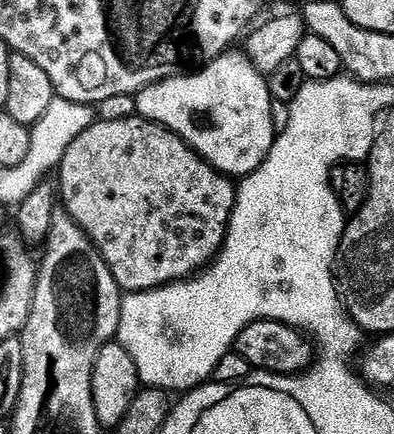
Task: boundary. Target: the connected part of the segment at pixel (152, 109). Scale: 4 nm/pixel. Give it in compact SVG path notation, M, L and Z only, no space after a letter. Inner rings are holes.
M227 51L222 56L217 57L216 60L211 61L209 65L181 77L171 77L168 81L159 81L156 85L149 85L147 89L142 90L137 94L136 101L138 101L138 109L136 109L137 116L144 121L151 121L154 125L161 125L162 128L167 129L168 132L174 133L181 141L185 141L187 145L206 163L218 173L225 175L230 179L241 179L249 177L250 174L255 173L260 167L260 163L267 155L270 154L270 149L274 145L274 138L276 136L274 131L274 124L272 123L272 107L275 102L270 98L270 89L266 86L267 78L259 73L254 68L248 57L243 52Z

